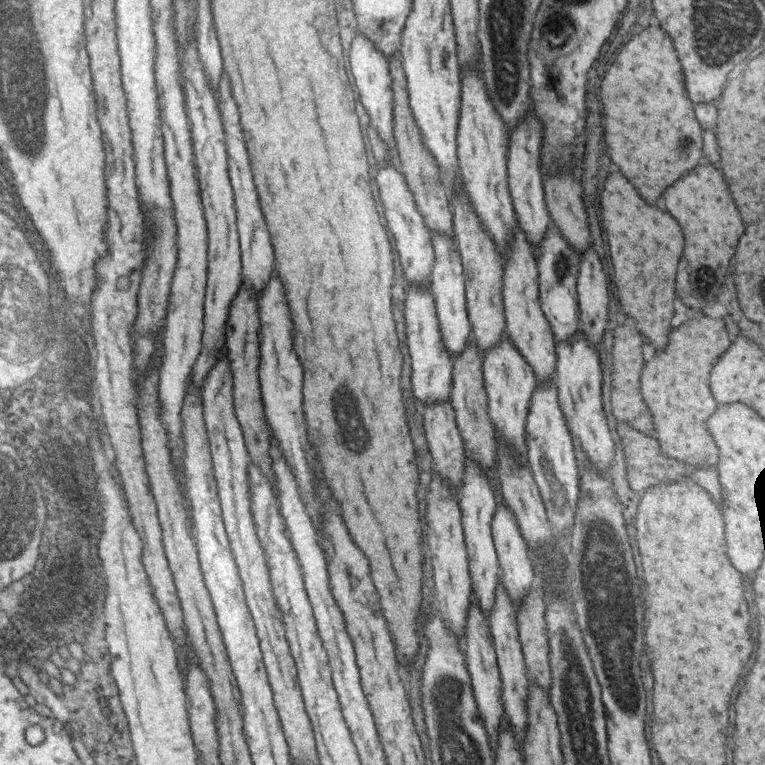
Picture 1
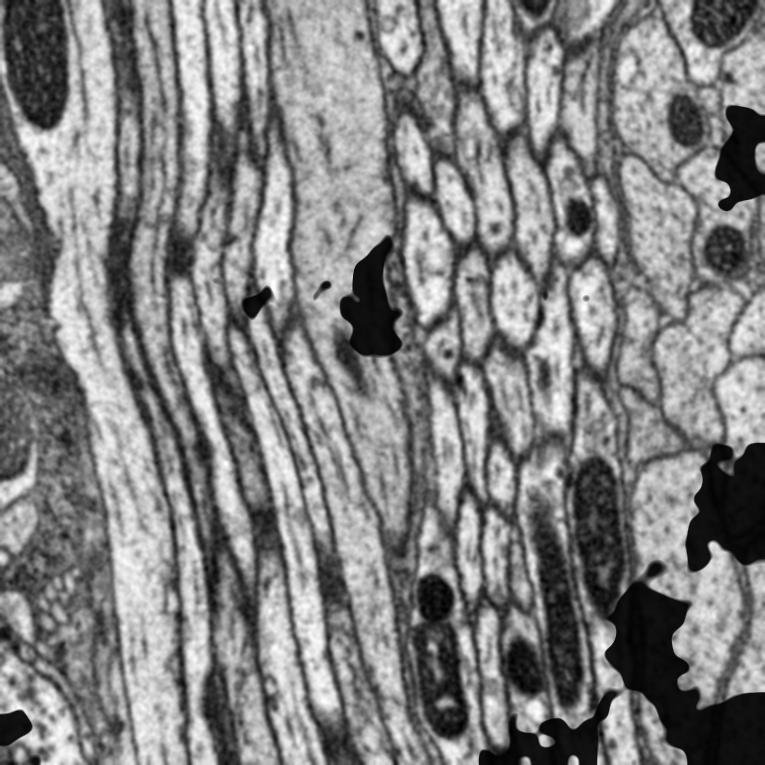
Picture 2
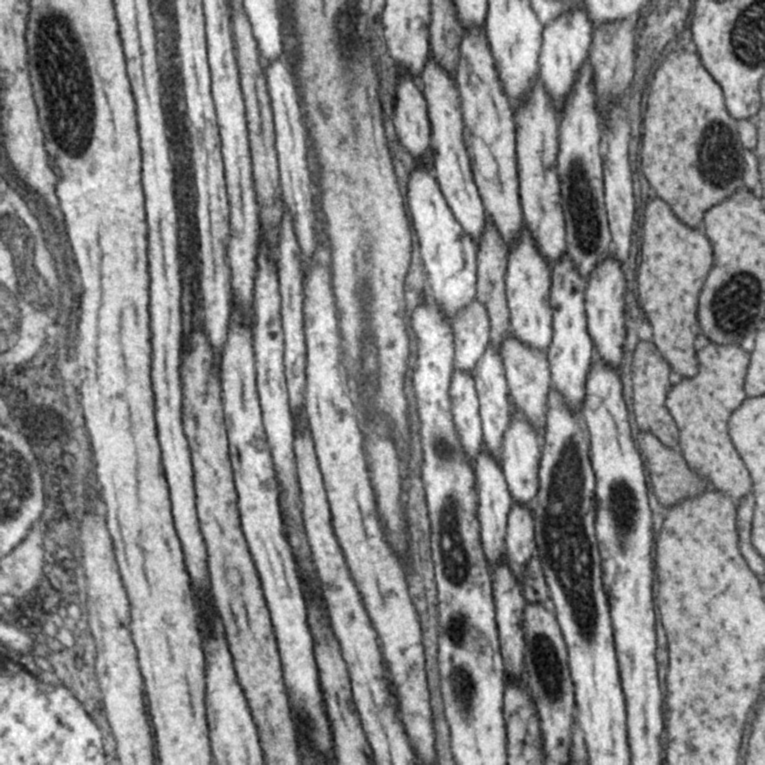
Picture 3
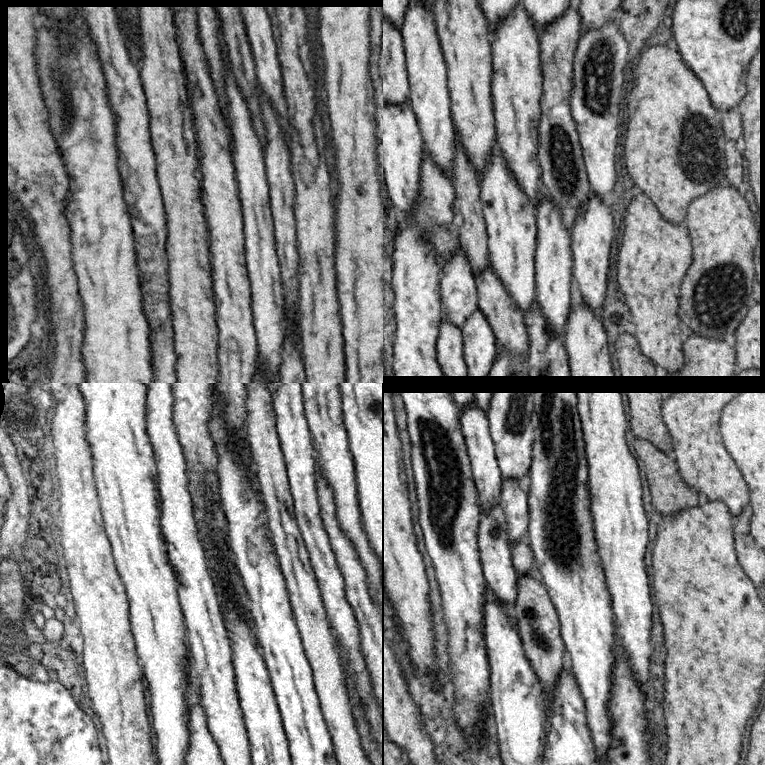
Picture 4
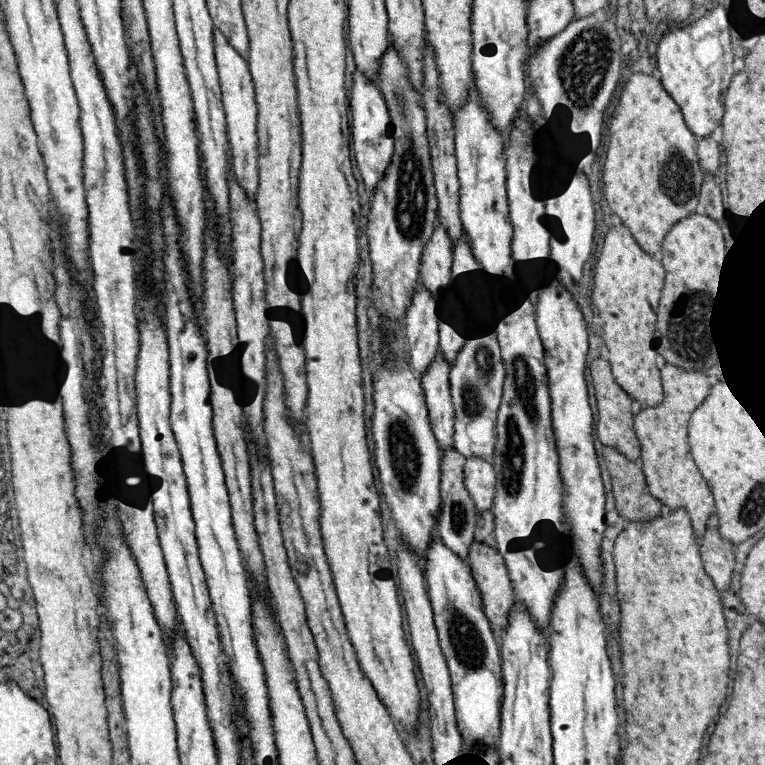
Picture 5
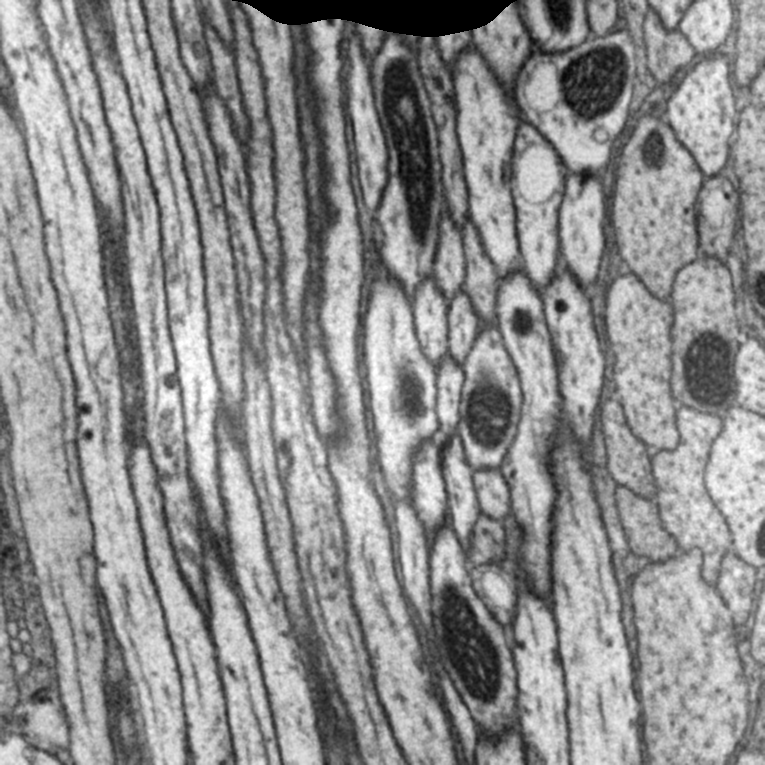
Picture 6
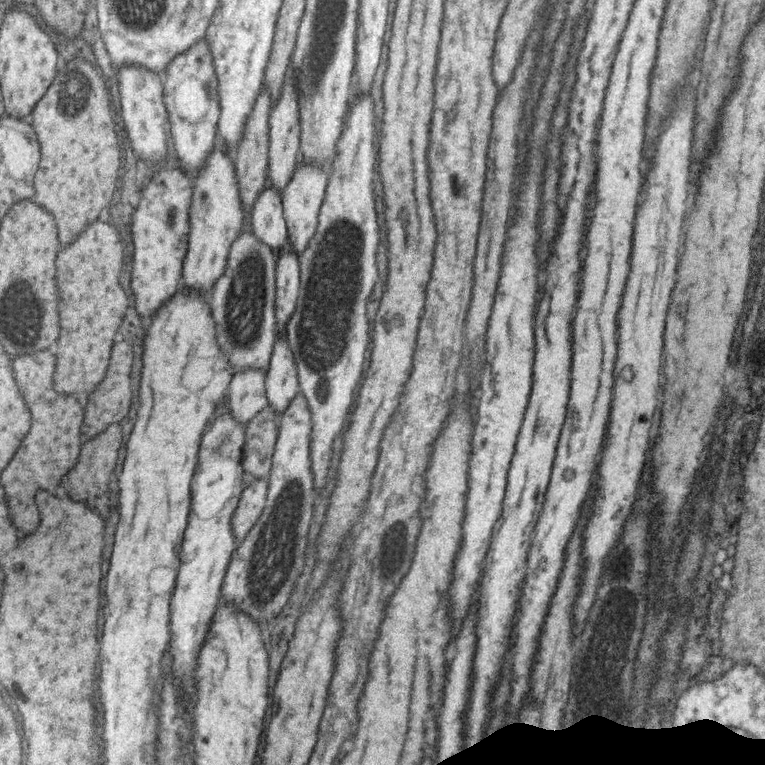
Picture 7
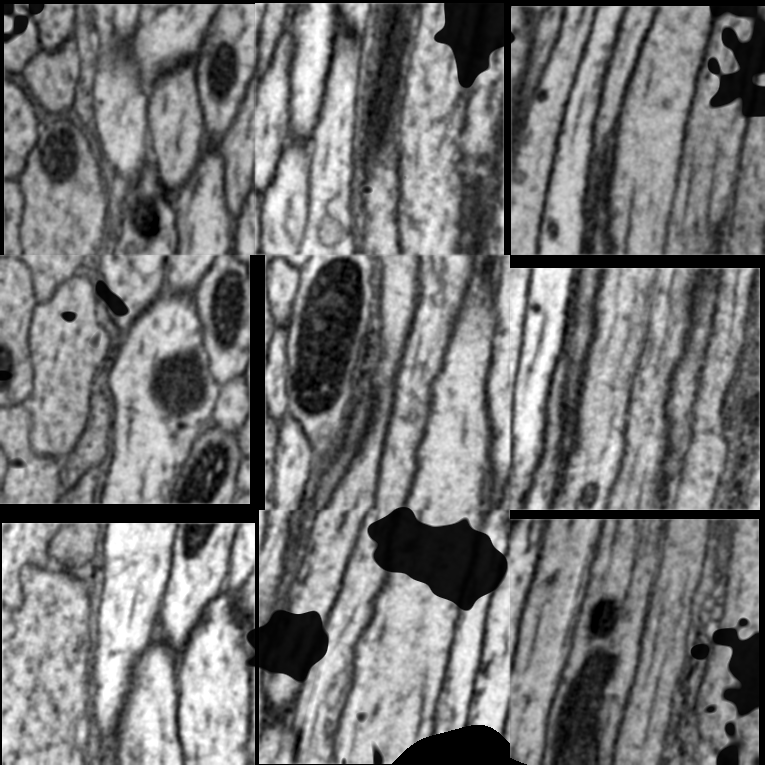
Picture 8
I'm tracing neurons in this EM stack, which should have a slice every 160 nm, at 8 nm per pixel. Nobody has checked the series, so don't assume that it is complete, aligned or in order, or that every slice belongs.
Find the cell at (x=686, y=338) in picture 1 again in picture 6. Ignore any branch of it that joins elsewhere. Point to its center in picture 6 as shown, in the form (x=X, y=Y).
(x=684, y=510)

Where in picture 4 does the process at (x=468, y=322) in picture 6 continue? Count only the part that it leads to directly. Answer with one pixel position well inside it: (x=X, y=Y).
(x=479, y=344)

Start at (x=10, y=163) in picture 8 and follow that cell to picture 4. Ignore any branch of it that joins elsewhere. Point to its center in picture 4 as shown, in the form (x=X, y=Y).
(x=717, y=36)

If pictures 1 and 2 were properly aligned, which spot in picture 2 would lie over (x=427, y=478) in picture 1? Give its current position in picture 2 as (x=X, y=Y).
(x=428, y=439)

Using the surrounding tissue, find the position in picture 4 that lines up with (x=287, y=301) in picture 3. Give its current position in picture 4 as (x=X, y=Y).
(x=280, y=301)

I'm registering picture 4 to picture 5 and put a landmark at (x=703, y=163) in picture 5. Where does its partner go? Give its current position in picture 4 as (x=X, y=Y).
(x=728, y=147)

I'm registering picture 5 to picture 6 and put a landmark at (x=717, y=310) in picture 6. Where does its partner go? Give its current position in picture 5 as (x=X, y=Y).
(x=711, y=281)

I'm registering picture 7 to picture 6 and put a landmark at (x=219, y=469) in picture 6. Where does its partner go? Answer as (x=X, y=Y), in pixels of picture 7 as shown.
(x=518, y=394)

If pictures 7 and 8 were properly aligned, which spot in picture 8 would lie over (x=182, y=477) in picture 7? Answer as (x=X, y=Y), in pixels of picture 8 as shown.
(x=169, y=535)

